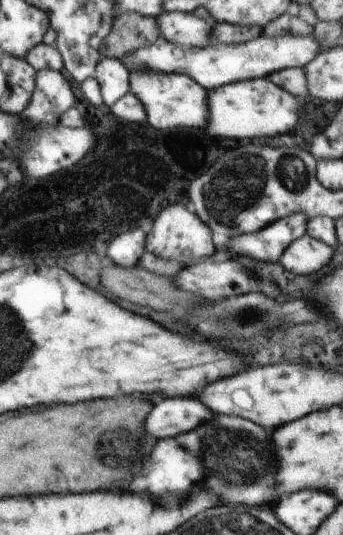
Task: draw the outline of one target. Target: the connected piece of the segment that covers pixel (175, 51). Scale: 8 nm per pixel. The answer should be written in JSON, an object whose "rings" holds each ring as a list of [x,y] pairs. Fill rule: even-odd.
{"rings":[[[262,33],[259,38],[243,44],[216,44],[204,47],[173,44],[160,36],[152,45],[131,52],[122,63],[130,72],[148,68],[162,73],[184,74],[191,77],[205,90],[211,90],[237,81],[266,78],[271,73],[286,68],[304,68],[320,51],[322,51],[321,46],[313,35],[288,34],[271,38]]]}

